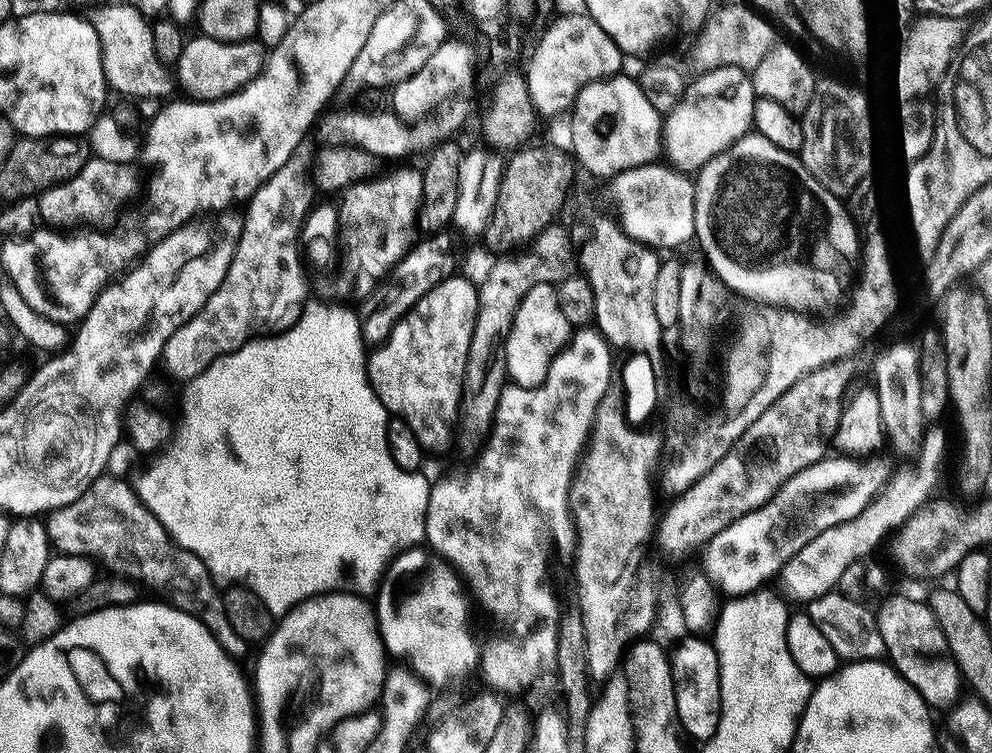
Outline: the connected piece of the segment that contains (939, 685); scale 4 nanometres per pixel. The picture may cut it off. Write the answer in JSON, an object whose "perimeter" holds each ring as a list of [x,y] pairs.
{"perimeter":[[[894,596],[876,612],[876,621],[878,630],[882,630],[887,659],[896,673],[910,686],[914,686],[914,690],[928,703],[929,709],[951,709],[961,699],[962,677],[927,603],[923,599]]]}

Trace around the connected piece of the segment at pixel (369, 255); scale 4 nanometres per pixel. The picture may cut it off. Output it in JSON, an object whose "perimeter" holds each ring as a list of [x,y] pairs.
{"perimeter":[[[419,167],[396,168],[385,176],[359,180],[339,197],[340,240],[348,244],[348,268],[344,268],[348,284],[344,288],[356,288],[356,298],[367,298],[412,247],[422,192],[420,174]]]}

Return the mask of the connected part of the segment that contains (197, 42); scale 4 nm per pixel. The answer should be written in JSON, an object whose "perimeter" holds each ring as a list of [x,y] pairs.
{"perimeter":[[[193,35],[184,41],[181,56],[174,63],[174,76],[180,84],[189,92],[187,94],[193,101],[197,100],[220,100],[223,96],[233,96],[242,86],[249,84],[260,72],[264,64],[266,48],[256,38],[250,40],[239,40],[238,42],[222,42],[209,36]]]}

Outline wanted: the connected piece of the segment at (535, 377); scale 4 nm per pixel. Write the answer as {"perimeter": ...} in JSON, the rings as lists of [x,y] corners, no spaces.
{"perimeter":[[[551,284],[534,286],[534,290],[530,290],[522,298],[510,326],[506,342],[507,379],[523,388],[533,388],[541,384],[553,357],[568,343],[568,337],[573,331],[573,325],[568,323],[566,314],[562,314],[558,306],[555,287]]]}

